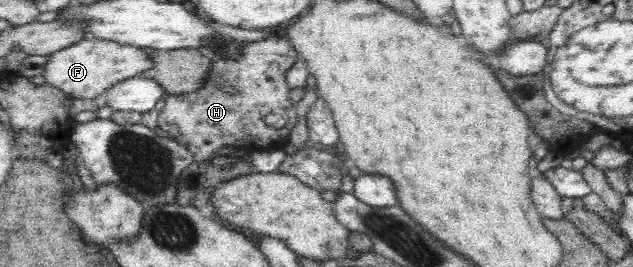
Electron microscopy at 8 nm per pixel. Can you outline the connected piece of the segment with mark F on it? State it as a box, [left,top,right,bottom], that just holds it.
[42,37,152,99]

